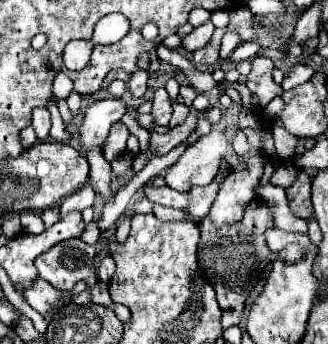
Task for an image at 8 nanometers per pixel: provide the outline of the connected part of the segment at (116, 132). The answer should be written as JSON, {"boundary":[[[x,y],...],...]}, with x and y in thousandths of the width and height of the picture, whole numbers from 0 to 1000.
{"boundary":[[[366,352],[345,360],[338,369],[338,387],[332,387],[332,404],[320,416],[320,456],[326,468],[338,474],[345,462],[381,451],[387,439],[387,404],[396,384]]]}

